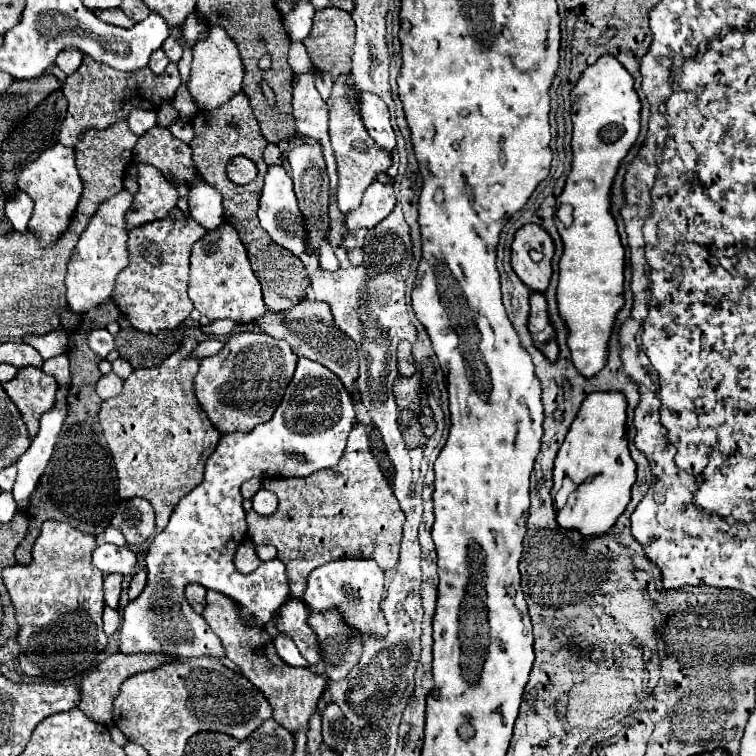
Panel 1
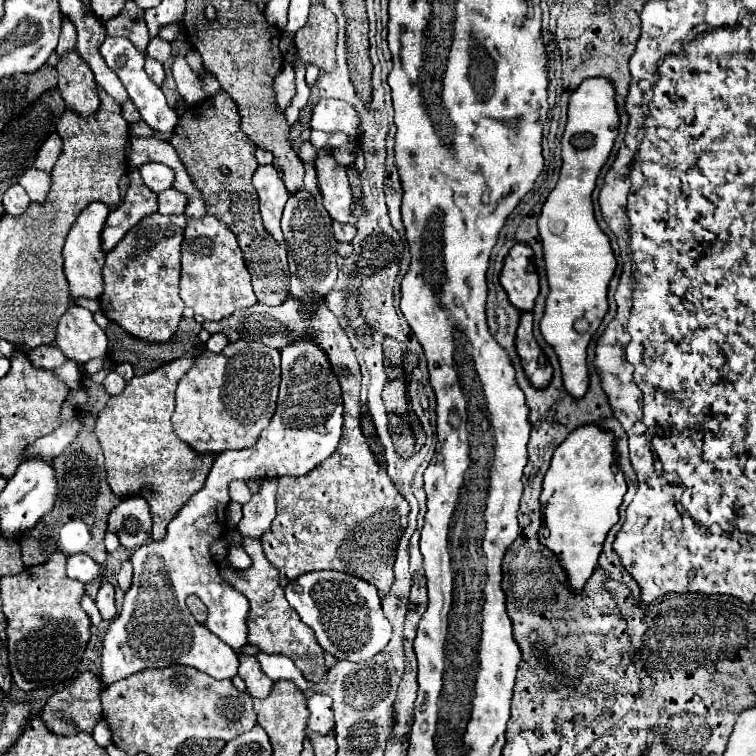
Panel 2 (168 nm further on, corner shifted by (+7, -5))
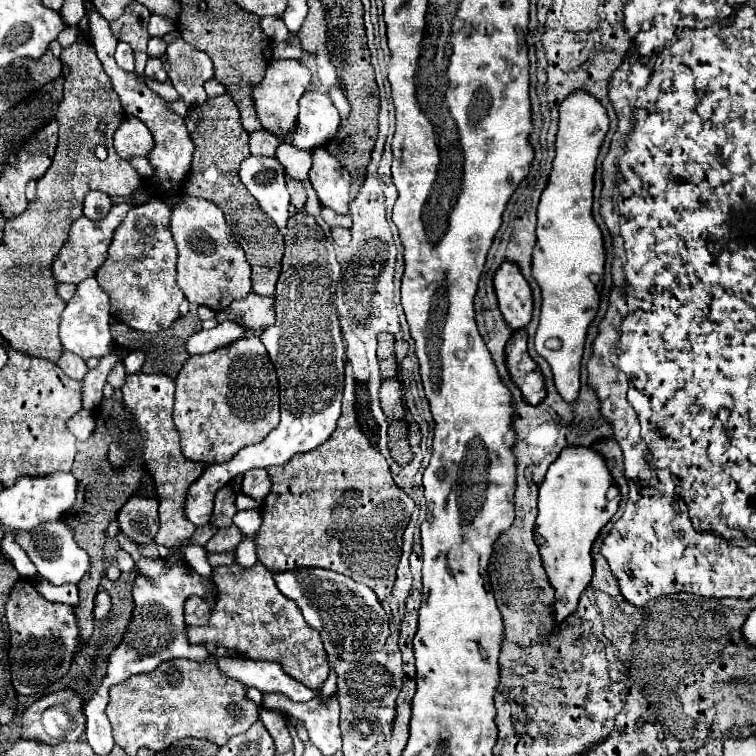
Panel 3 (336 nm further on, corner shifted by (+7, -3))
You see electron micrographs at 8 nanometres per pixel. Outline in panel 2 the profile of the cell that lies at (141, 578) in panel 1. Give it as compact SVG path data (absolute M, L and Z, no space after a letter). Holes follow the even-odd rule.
M123 561L121 563L121 569L117 573L117 581L119 581L119 587L123 591L127 591L131 587L131 577L133 577L133 567L131 567L129 561Z

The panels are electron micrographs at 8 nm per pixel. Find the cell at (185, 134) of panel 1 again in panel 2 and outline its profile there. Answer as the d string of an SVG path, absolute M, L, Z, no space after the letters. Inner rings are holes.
M128 98L123 104L122 104L122 113L123 113L123 117L125 118L125 120L132 124L135 123L137 121L142 120L140 113L138 112L138 110L135 108L135 105L133 104L133 101Z

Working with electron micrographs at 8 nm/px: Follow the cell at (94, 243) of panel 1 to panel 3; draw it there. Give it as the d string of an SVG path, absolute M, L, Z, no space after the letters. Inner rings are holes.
M91 191L85 195L85 201L83 201L83 213L87 219L93 219L93 221L99 221L107 215L107 211L111 209L111 199L101 193L101 191Z

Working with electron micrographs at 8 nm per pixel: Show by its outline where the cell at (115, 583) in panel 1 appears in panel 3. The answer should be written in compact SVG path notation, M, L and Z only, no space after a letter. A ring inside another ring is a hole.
M99 589L99 593L95 595L95 619L103 619L103 617L107 617L107 613L111 611L111 607L113 607L113 603L111 603L111 597L109 597L109 593L107 591L103 591L103 589Z

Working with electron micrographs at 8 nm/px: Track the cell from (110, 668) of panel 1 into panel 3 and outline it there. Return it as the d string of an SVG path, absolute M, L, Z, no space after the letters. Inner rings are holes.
M61 689L37 699L23 713L23 735L25 739L37 739L41 743L57 745L61 741L77 741L85 733L85 715L83 715L83 697L73 689Z

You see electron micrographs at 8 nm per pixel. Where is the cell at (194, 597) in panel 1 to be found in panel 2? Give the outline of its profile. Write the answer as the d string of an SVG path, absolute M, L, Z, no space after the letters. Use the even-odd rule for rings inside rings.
M191 595L191 597L187 597L187 607L189 607L189 611L191 611L191 615L195 617L195 621L197 623L205 623L205 619L207 619L207 609L205 609L205 605L203 605L203 601L199 599L199 597L195 597L195 595Z

